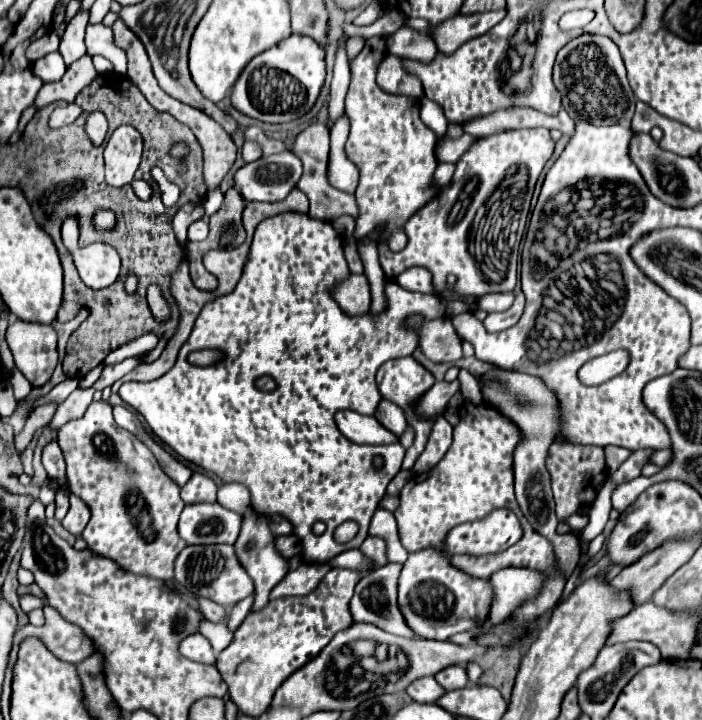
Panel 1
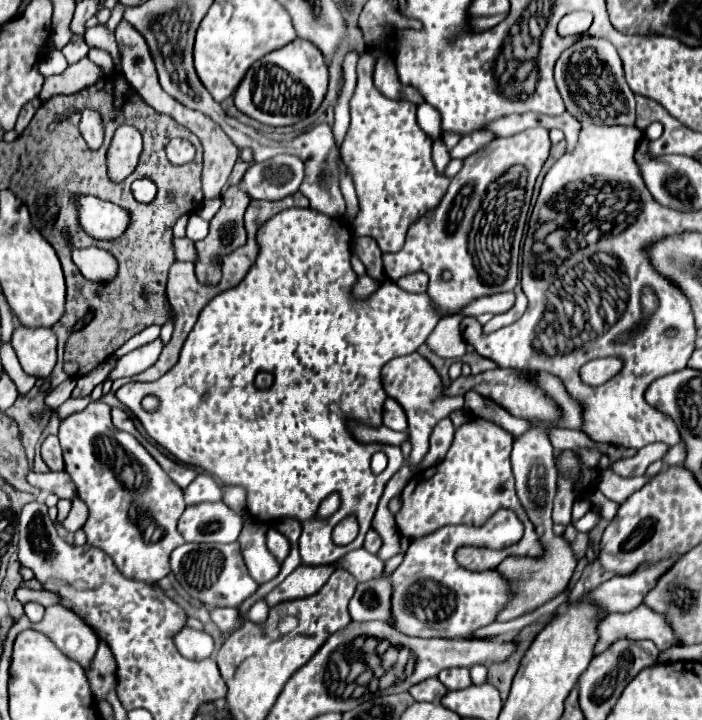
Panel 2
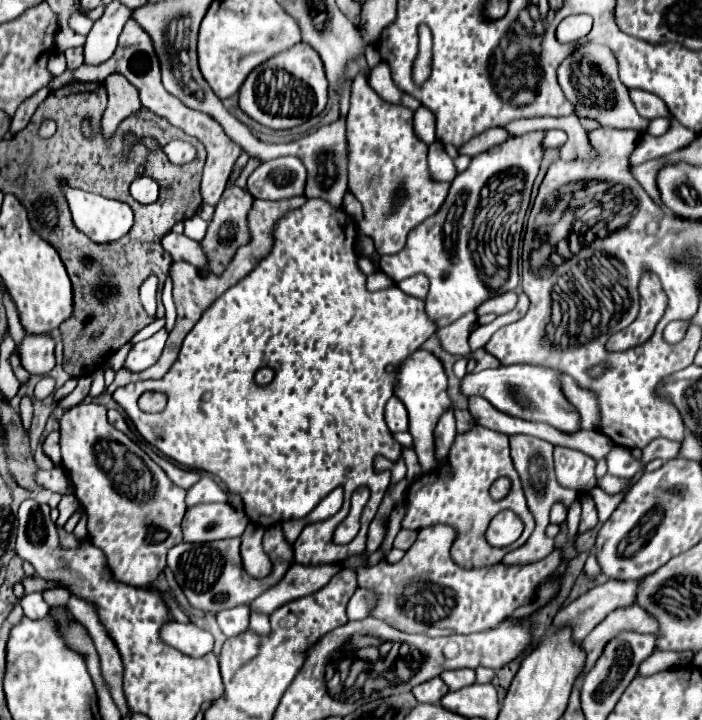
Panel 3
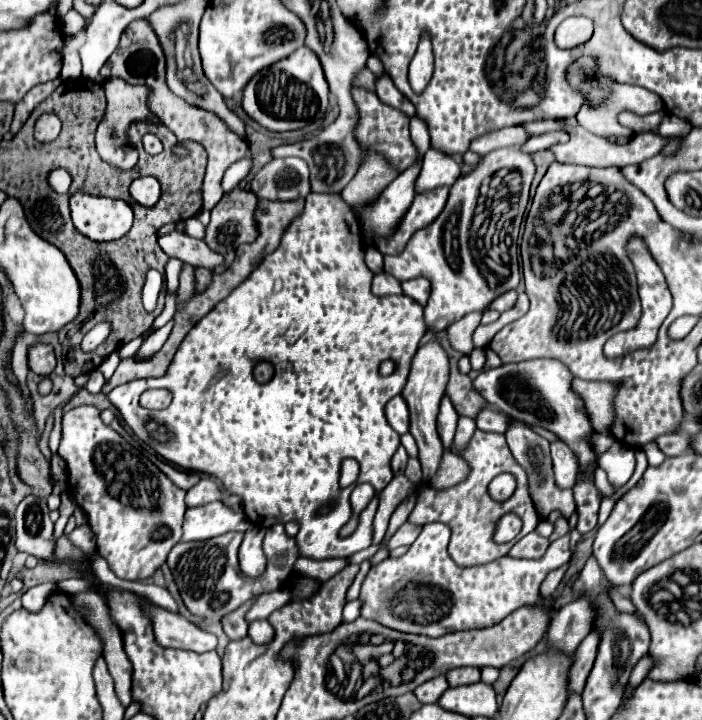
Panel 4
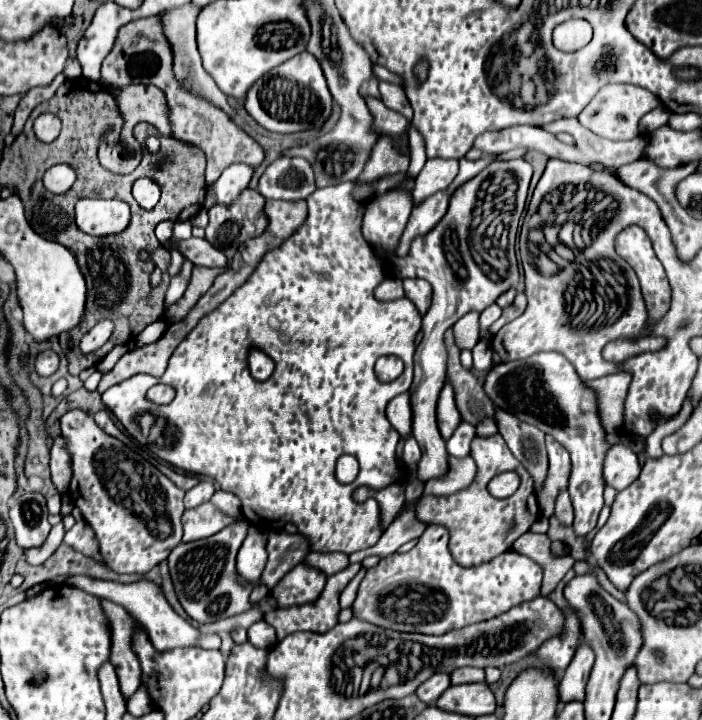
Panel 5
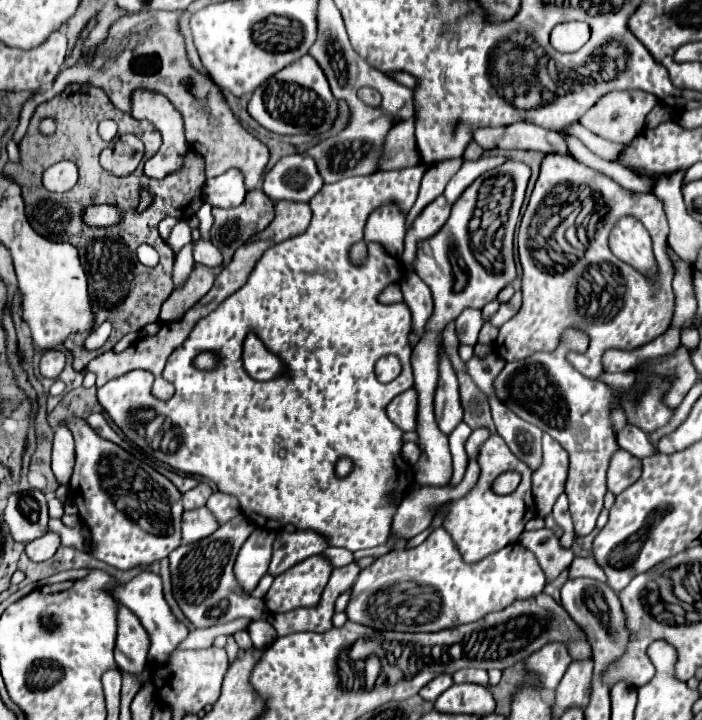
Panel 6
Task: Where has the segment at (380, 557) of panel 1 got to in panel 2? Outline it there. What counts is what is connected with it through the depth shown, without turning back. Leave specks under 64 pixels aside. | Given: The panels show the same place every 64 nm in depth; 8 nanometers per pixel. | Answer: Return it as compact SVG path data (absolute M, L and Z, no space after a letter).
M370 528L370 530L368 530L368 534L366 534L366 542L364 542L364 548L366 548L368 552L376 554L380 546L382 546L382 538L380 538L380 534L378 534L374 528Z

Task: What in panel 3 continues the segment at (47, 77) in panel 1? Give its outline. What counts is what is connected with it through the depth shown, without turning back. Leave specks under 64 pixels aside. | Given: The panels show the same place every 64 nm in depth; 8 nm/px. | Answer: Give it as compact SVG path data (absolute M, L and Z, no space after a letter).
M54 52L50 62L48 62L48 68L54 76L60 76L64 70L66 70L66 60L64 60L64 54L62 52Z

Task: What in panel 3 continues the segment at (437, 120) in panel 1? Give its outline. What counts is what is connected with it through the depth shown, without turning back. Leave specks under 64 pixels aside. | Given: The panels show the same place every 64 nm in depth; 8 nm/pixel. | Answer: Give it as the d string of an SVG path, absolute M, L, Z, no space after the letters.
M418 108L414 112L414 134L428 146L434 138L434 116L426 112L426 108Z

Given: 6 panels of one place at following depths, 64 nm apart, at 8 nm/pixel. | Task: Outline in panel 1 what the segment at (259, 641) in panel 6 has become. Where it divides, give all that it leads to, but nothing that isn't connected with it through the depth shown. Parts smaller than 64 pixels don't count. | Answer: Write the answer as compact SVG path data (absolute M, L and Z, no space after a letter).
M246 512L244 514L242 530L240 530L240 536L238 536L234 548L236 548L240 564L248 570L248 576L254 580L254 586L256 586L256 592L254 592L256 600L254 600L252 612L260 612L268 604L270 590L276 586L278 580L282 580L286 576L288 562L274 550L274 536L268 528L268 522L266 522L264 516L258 516L256 512Z

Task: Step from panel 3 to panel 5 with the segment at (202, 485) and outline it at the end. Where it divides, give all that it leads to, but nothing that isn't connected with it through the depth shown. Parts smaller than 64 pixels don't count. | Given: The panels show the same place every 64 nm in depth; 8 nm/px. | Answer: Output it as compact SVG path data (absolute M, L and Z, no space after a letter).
M202 480L202 482L198 482L192 490L186 492L186 496L184 496L184 506L186 506L186 508L196 508L196 506L208 502L208 500L212 498L212 494L214 494L214 484L208 482L208 480Z

